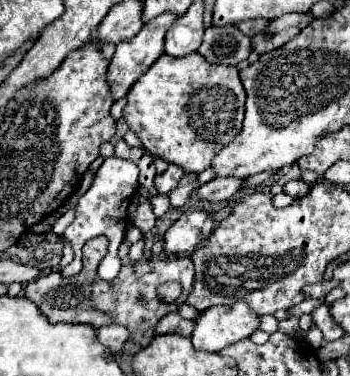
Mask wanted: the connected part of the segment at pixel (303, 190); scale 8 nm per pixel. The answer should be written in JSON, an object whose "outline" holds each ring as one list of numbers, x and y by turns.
{"outline":[[288,181,282,191,284,191,286,195,298,199,298,197,304,197,304,195,310,191,310,187,308,187,308,183,304,183,304,181]]}

